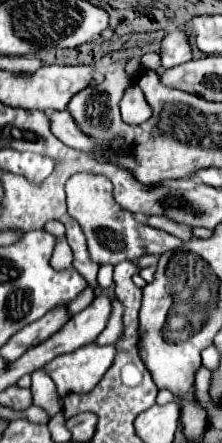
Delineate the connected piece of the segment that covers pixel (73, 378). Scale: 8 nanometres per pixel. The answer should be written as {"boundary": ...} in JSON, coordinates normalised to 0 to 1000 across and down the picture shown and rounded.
{"boundary":[[[401,774],[311,801],[248,806],[194,833],[239,851],[266,896],[293,901],[311,887],[401,887],[509,824],[518,801],[518,779]]]}

